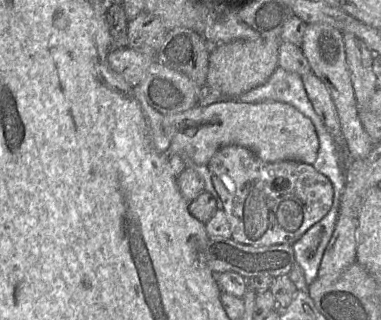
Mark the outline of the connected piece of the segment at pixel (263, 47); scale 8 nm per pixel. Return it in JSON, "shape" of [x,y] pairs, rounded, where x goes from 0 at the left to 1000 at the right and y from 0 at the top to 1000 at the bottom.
{"shape":[[[732,122],[622,125],[551,144],[543,269],[588,303],[625,303],[701,256],[732,206]]]}

